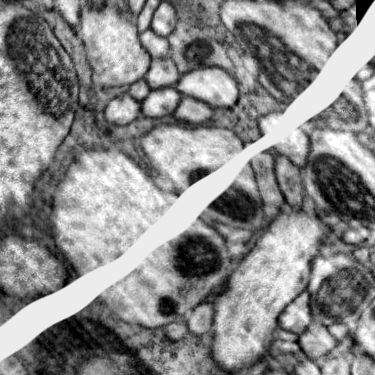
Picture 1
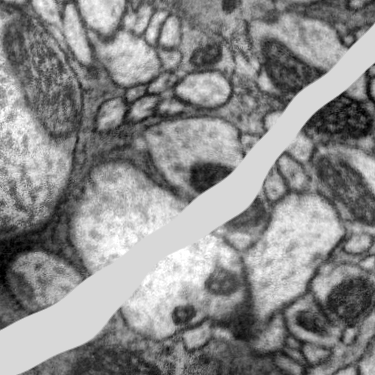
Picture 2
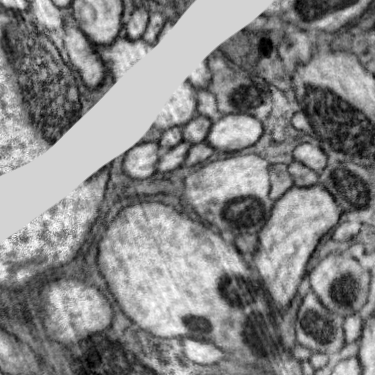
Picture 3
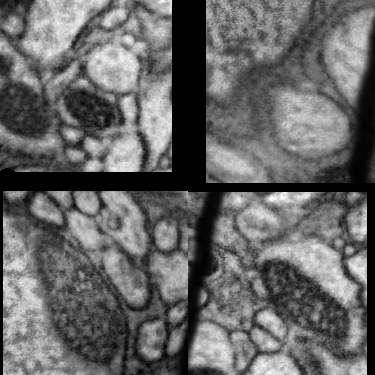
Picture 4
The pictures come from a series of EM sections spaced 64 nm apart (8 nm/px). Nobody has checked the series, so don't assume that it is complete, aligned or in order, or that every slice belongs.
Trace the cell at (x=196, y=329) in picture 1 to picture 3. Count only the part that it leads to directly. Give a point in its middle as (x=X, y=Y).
(x=200, y=353)

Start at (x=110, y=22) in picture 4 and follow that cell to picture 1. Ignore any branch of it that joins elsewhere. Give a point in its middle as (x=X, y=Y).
(x=353, y=237)

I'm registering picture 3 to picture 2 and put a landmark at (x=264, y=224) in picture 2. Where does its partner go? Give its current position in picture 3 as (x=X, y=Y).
(x=261, y=220)

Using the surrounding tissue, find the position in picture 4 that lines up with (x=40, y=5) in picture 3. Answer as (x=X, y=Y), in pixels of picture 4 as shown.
(x=71, y=212)

